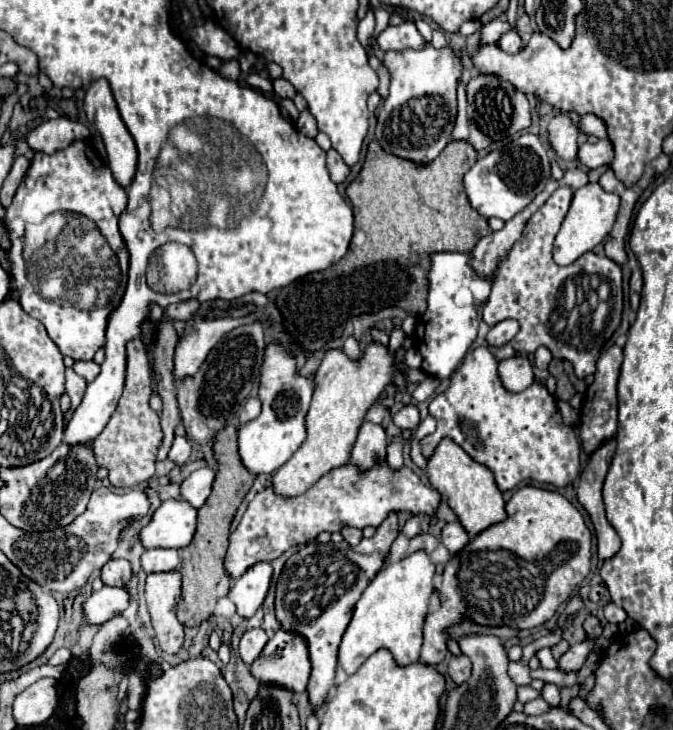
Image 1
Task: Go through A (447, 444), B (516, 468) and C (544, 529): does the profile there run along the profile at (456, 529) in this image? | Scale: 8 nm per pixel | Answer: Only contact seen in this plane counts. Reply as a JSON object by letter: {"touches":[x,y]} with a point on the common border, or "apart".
{"A":{"touches":[464,528]},"B":"apart","C":{"touches":[462,548]}}

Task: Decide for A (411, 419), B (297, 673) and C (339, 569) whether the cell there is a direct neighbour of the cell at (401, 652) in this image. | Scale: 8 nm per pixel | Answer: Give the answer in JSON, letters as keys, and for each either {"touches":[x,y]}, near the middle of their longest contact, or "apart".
{"A":"apart","B":"apart","C":{"touches":[352,613]}}

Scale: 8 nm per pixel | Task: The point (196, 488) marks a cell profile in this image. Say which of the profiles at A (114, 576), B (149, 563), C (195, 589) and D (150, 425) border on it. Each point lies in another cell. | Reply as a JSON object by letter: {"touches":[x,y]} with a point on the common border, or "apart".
{"A":"apart","B":"apart","C":{"touches":[211,490]},"D":"apart"}

